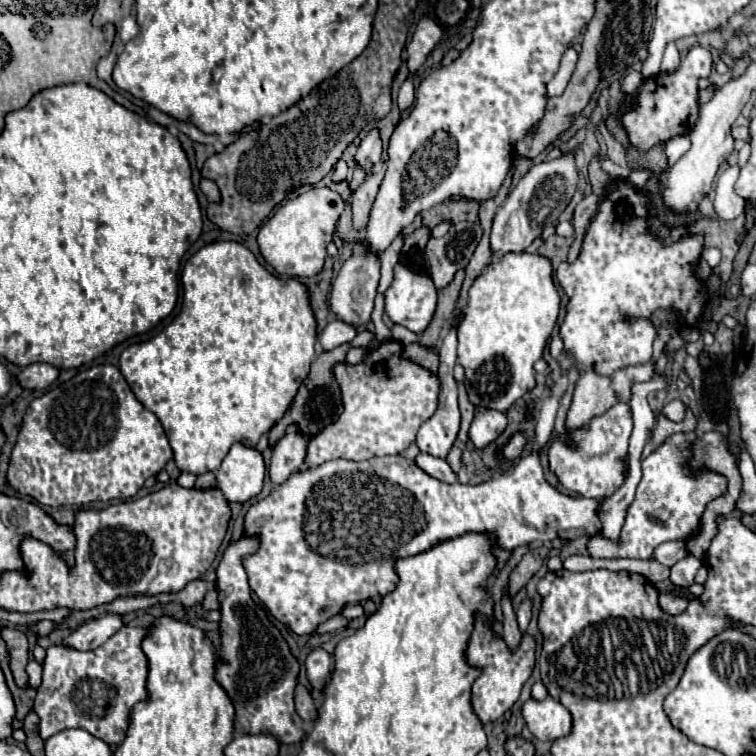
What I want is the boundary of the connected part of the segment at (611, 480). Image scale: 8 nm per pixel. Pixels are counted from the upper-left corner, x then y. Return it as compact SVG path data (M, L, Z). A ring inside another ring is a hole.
M617 402L605 414L591 418L585 426L559 434L549 444L549 468L563 488L585 498L603 500L611 496L625 478L623 458L627 454L629 436L633 430L633 414L627 402Z

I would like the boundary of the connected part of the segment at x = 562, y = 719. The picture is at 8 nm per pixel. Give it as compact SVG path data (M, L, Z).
M547 696L543 702L535 702L533 698L529 698L523 704L521 714L523 714L525 724L531 730L531 734L541 742L545 742L545 740L553 742L571 732L569 710L551 696Z

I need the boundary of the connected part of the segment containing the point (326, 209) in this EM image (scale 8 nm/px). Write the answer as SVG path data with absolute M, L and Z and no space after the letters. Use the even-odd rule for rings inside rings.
M311 188L295 200L287 200L259 228L257 244L263 258L279 272L293 278L315 276L327 258L327 244L333 238L335 226L343 212L343 198L329 188Z

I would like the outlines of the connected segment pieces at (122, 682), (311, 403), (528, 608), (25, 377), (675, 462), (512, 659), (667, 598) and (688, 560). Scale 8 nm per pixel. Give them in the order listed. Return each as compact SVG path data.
M123 626L105 644L101 644L95 650L83 652L83 650L75 650L75 648L69 648L63 644L49 646L45 662L43 662L43 682L37 688L35 706L33 706L33 710L41 718L41 722L39 722L41 738L47 740L53 734L67 730L67 728L83 728L83 730L91 732L93 736L101 738L103 742L107 742L109 746L117 746L119 742L123 742L129 720L131 720L133 706L137 702L143 702L149 698L149 694L147 694L149 666L147 666L147 656L143 654L143 648L141 648L143 638L147 638L147 636L149 636L147 628Z
M361 330L361 332L355 336L353 342L343 344L343 346L331 350L331 352L323 352L323 354L311 364L311 372L309 372L309 376L303 380L303 384L299 386L299 392L297 392L297 396L293 398L289 410L287 410L285 416L271 428L271 432L269 432L269 448L275 446L275 442L285 434L287 426L291 426L291 424L297 424L297 426L299 426L299 432L301 432L307 440L311 440L315 434L319 434L319 430L323 430L323 426L327 426L327 422L335 422L335 418L339 418L339 414L343 412L343 400L341 400L339 384L335 382L335 376L331 374L331 366L333 366L333 364L339 364L339 362L345 362L345 354L347 354L349 348L353 348L353 346L365 348L373 338L375 338L375 336L373 336L369 330Z
M525 598L517 610L517 620L519 620L519 630L525 632L529 622L531 622L531 616L533 616L533 602L529 598Z
M31 364L19 372L17 382L23 388L45 390L47 386L51 386L57 380L57 376L59 376L59 370L51 364Z
M685 432L671 434L663 444L659 444L647 458L641 462L641 480L635 490L635 500L629 504L623 530L619 540L603 538L595 534L587 542L587 550L591 558L639 558L653 560L653 550L669 540L689 540L697 534L701 526L701 514L705 506L723 496L727 492L727 478L707 470L693 468L691 462L691 446L693 438Z
M475 618L475 628L471 632L465 658L473 668L481 670L481 676L473 682L471 708L483 724L501 718L517 702L523 684L529 680L535 668L535 648L537 648L535 638L529 634L523 634L517 650L509 650L505 640L497 636L491 626L487 626L481 618Z
M661 594L659 596L659 606L661 606L661 610L665 612L665 614L671 614L671 616L675 616L675 614L681 614L685 608L687 608L687 600L685 598L679 598L677 594Z
M685 556L683 560L679 560L673 568L671 568L671 582L683 588L689 588L695 580L695 572L701 568L701 560L697 560L695 556Z

